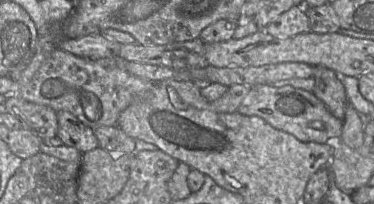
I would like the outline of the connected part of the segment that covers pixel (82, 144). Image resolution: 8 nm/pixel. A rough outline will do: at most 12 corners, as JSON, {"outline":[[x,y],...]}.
{"outline":[[58,111],[57,136],[82,154],[99,146],[93,129]]}

